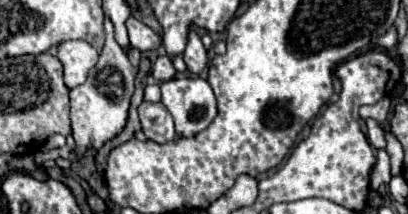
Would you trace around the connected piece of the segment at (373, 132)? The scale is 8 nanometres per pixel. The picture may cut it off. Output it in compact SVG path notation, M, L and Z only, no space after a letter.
M366 120L368 126L368 142L374 148L386 148L386 140L384 140L384 132L380 130L380 126L374 120Z

